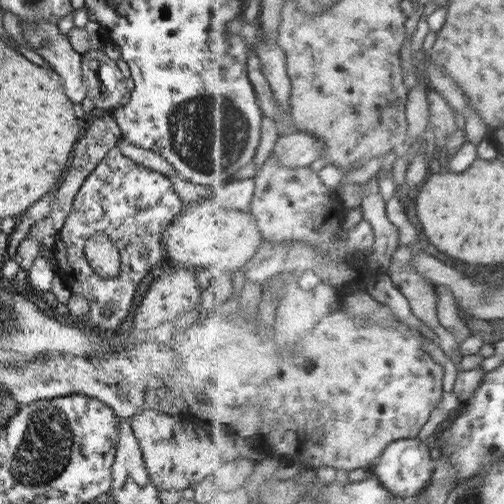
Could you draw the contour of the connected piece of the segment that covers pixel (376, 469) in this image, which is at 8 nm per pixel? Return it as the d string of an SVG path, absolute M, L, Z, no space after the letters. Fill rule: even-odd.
M416 437L401 439L389 444L372 469L375 476L381 480L381 484L385 484L387 490L391 490L395 496L406 497L417 495L427 483L432 482L436 463L436 460L431 458L431 450L427 446L427 441L421 441Z

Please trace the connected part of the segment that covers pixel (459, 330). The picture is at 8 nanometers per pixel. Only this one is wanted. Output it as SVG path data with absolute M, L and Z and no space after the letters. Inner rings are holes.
M436 284L435 293L439 323L455 336L457 342L465 342L473 332L469 329L468 323L458 314L459 309L454 293L442 284Z

